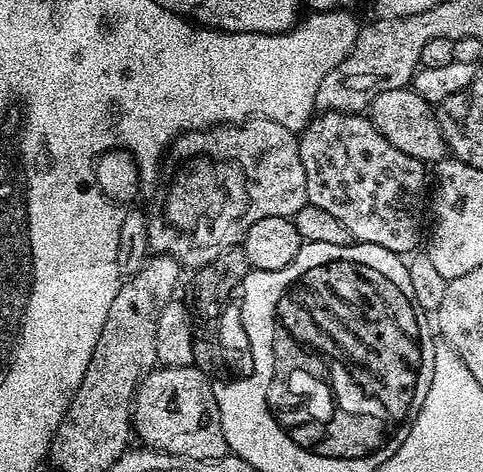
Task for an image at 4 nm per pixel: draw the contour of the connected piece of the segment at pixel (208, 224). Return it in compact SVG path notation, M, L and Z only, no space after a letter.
M251 117L235 125L208 127L178 136L172 142L173 174L165 185L165 198L153 209L157 218L147 227L158 254L175 257L190 270L201 269L211 259L244 242L251 223L268 217L293 219L307 204L307 175L299 155L299 137L266 117Z

